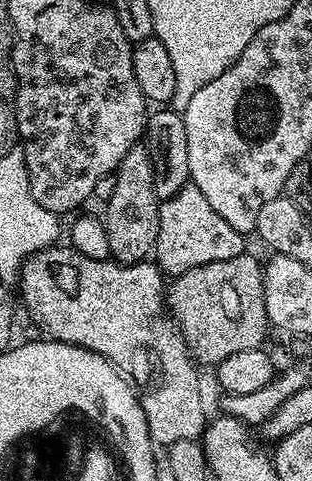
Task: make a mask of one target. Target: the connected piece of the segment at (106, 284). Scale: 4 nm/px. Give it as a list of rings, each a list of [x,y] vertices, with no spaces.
[[[61,246],[36,251],[21,267],[19,288],[30,317],[45,330],[42,332],[48,338],[94,351],[128,378],[140,398],[141,408],[147,417],[149,436],[154,444],[200,440],[205,433],[207,414],[205,403],[201,400],[201,383],[197,380],[198,368],[189,354],[182,328],[167,310],[167,279],[161,268],[153,261],[118,263],[112,258],[92,260],[72,246]]]

